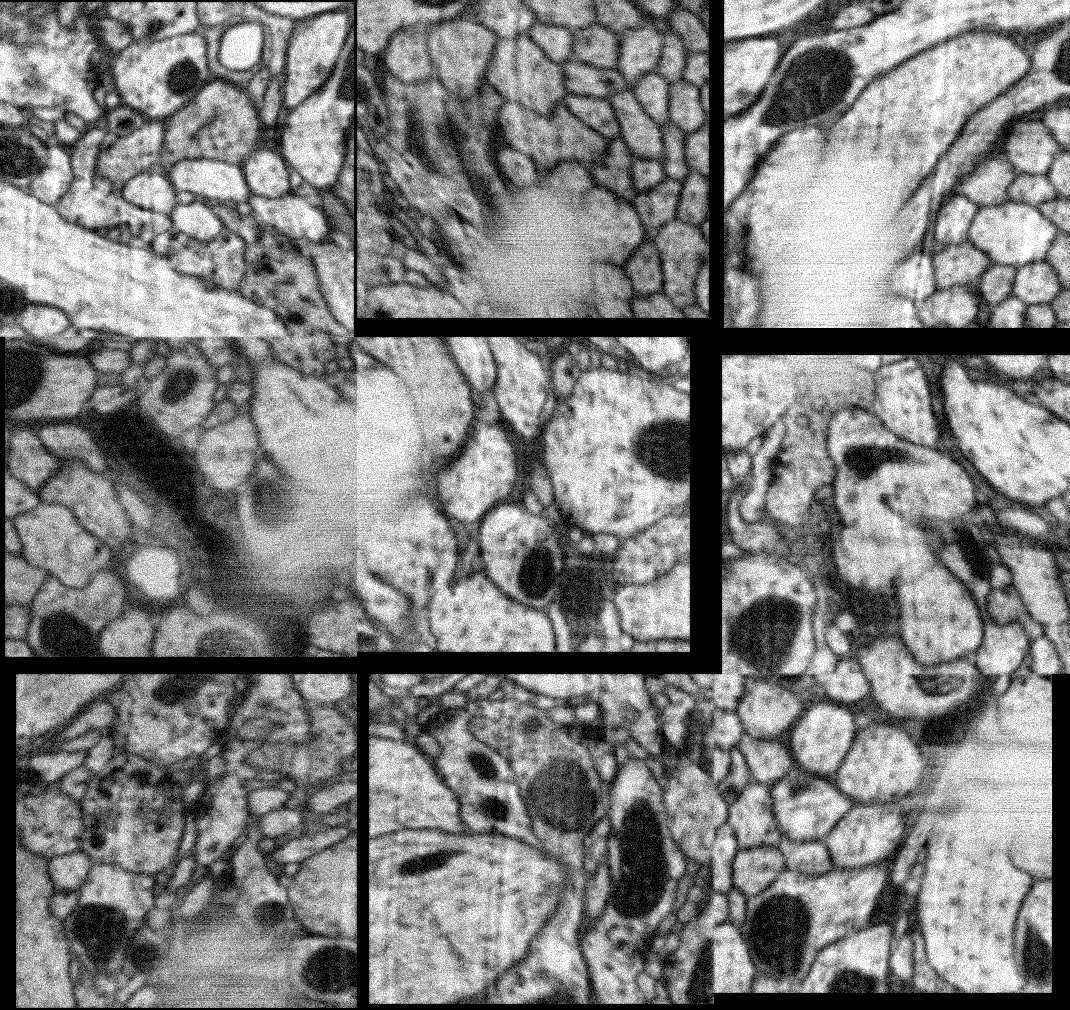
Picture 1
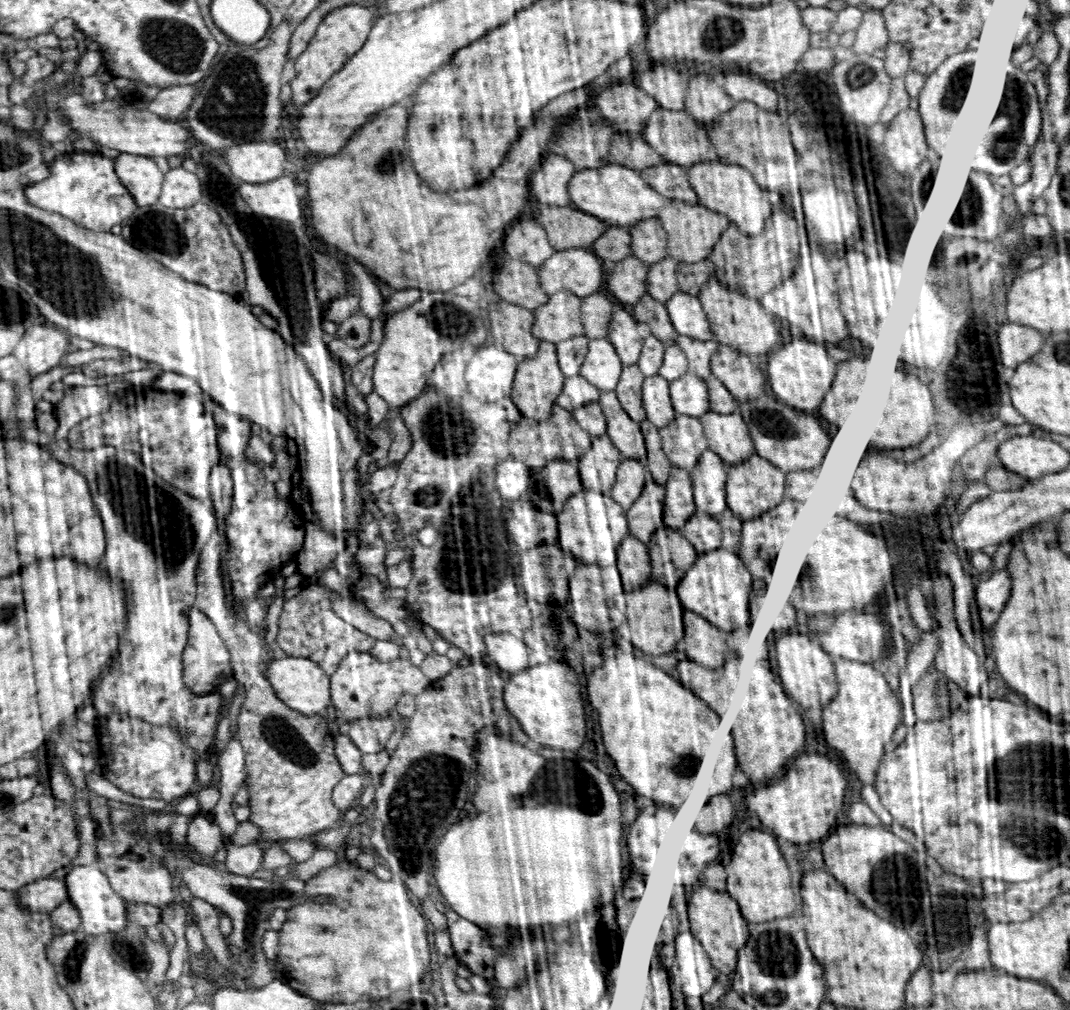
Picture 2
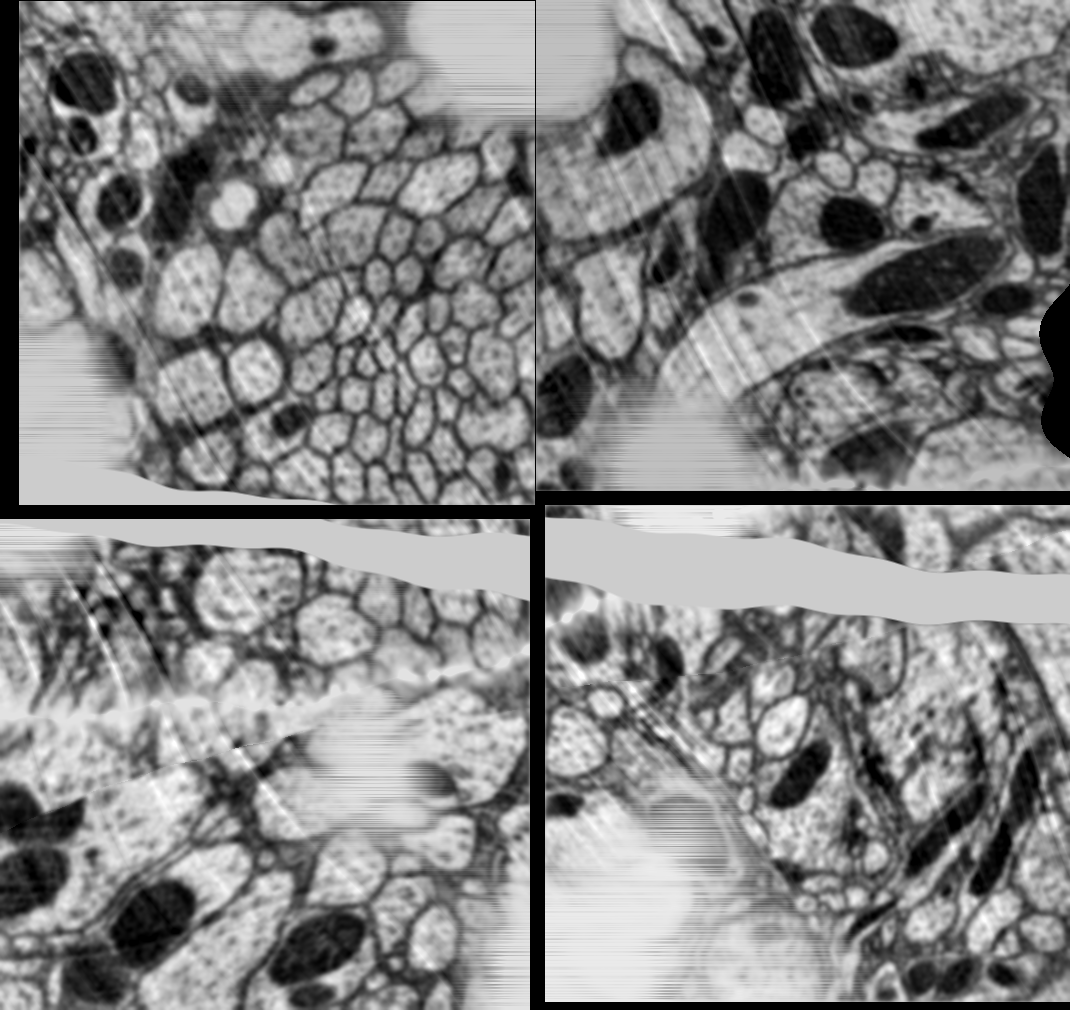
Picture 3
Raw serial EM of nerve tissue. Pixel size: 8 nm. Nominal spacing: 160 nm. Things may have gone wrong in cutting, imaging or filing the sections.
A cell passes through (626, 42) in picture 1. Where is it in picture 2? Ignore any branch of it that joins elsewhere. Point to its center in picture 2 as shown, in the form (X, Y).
(622, 335)

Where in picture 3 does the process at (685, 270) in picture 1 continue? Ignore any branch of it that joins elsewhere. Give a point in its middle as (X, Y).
(380, 601)

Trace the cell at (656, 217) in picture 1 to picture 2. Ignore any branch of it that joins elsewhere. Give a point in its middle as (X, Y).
(646, 515)

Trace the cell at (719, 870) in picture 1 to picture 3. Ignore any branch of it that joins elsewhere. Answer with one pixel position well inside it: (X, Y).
(348, 473)

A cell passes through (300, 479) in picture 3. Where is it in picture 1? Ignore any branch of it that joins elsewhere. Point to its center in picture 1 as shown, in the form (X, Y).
(752, 870)

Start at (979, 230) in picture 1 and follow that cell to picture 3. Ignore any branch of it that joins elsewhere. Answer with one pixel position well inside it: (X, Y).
(438, 185)

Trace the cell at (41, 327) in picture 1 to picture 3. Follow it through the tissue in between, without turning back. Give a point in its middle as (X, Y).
(977, 341)

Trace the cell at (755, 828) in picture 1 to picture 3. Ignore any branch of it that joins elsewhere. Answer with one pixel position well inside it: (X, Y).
(331, 431)

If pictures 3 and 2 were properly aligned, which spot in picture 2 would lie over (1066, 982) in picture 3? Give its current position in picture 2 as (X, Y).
(6, 950)

